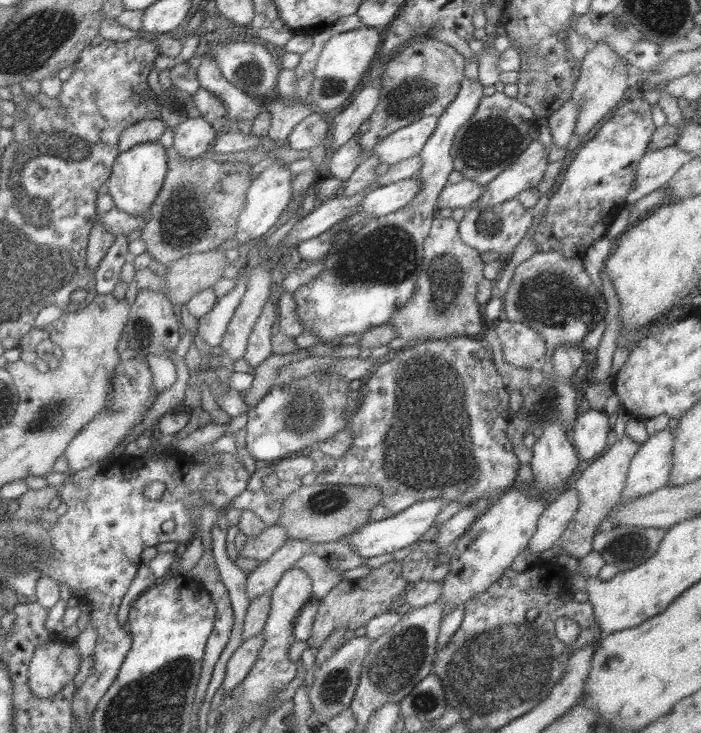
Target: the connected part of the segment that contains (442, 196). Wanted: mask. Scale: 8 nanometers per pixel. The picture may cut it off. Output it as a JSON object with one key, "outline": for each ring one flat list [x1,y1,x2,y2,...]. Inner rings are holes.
{"outline":[[461,179,456,184,447,183,437,196,437,210,440,208,472,208,475,201,482,196,482,188,474,181]]}

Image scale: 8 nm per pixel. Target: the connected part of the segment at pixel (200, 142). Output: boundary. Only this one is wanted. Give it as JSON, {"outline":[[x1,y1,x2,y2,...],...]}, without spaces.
{"outline":[[199,116,181,122,172,132,172,148,183,160,193,160,208,152,217,136,216,125,209,125]]}

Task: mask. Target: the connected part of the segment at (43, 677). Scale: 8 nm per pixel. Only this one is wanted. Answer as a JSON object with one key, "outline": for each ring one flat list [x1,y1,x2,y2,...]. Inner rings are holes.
{"outline":[[74,641,45,642,35,646,31,661,27,666,27,687,31,695,37,698,49,698,73,681,78,673,80,654]]}

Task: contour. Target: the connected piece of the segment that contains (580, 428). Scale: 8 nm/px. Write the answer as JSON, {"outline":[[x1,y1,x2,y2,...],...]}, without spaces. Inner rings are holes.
{"outline":[[590,408,579,412,575,418,575,426,571,430,571,444,582,465,587,465,606,449,609,424,603,409]]}

